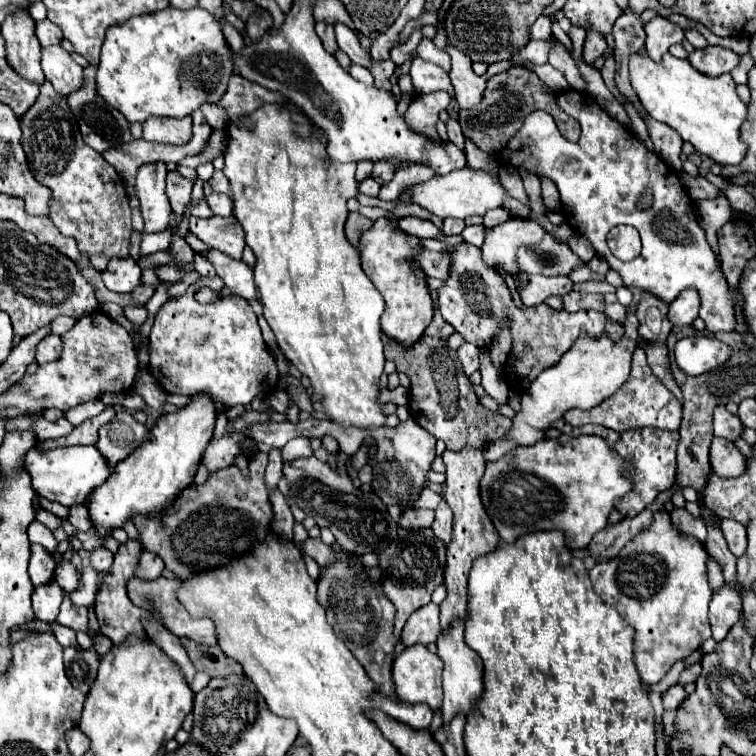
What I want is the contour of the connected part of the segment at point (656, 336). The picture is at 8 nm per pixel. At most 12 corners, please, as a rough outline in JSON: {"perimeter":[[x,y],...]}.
{"perimeter":[[642,292],[636,316],[644,342],[666,342],[668,304]]}

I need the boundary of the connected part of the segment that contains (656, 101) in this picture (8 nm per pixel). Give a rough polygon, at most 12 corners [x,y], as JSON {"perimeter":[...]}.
{"perimeter":[[630,54],[648,114],[722,166],[740,164],[746,106],[730,74]]}

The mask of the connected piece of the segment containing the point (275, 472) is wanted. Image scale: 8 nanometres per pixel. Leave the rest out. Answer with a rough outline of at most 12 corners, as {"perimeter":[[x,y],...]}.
{"perimeter":[[270,450],[266,488],[274,490],[282,478],[280,450]]}

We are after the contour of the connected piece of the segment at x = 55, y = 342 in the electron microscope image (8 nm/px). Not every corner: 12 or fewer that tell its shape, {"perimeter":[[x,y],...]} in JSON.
{"perimeter":[[48,334],[36,346],[36,364],[60,356],[60,336]]}

